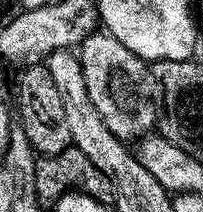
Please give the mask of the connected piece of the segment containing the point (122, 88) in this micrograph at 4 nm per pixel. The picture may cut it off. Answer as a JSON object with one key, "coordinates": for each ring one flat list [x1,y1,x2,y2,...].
{"coordinates":[[103,30,92,32,84,40,78,55,90,100,109,130,123,142,136,142,149,135,156,128,156,102,145,60,126,50,118,38]]}

